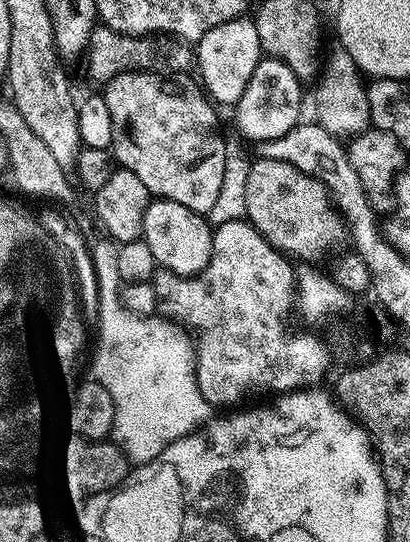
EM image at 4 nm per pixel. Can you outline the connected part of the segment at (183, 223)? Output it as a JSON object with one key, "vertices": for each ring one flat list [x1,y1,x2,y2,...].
{"vertices":[[166,198,150,201,141,232,147,248,151,248,151,256,155,256,158,267,170,270,172,274,200,274,211,260,213,230,210,223,183,204,175,204]]}

